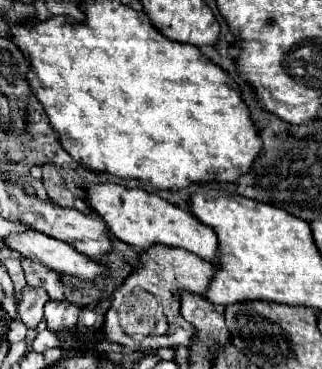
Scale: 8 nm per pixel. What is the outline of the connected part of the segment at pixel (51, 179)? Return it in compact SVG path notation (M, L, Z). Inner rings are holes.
M45 164L45 166L43 166L43 186L45 186L45 190L47 190L49 200L59 202L59 206L77 208L77 210L83 212L83 214L93 214L91 208L89 208L81 198L75 198L75 196L65 188L65 182L63 182L61 178L57 178L57 168L55 168L53 164Z

